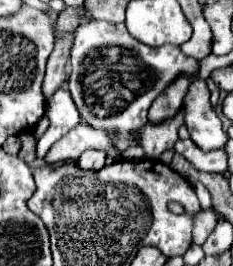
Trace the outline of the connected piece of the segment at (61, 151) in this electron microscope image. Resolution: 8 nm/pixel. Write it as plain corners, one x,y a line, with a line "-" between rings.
80,122
48,150
44,160
48,164
56,164
60,160
76,160
86,150
106,150
108,154
114,152
112,142
104,130
94,130
92,126

